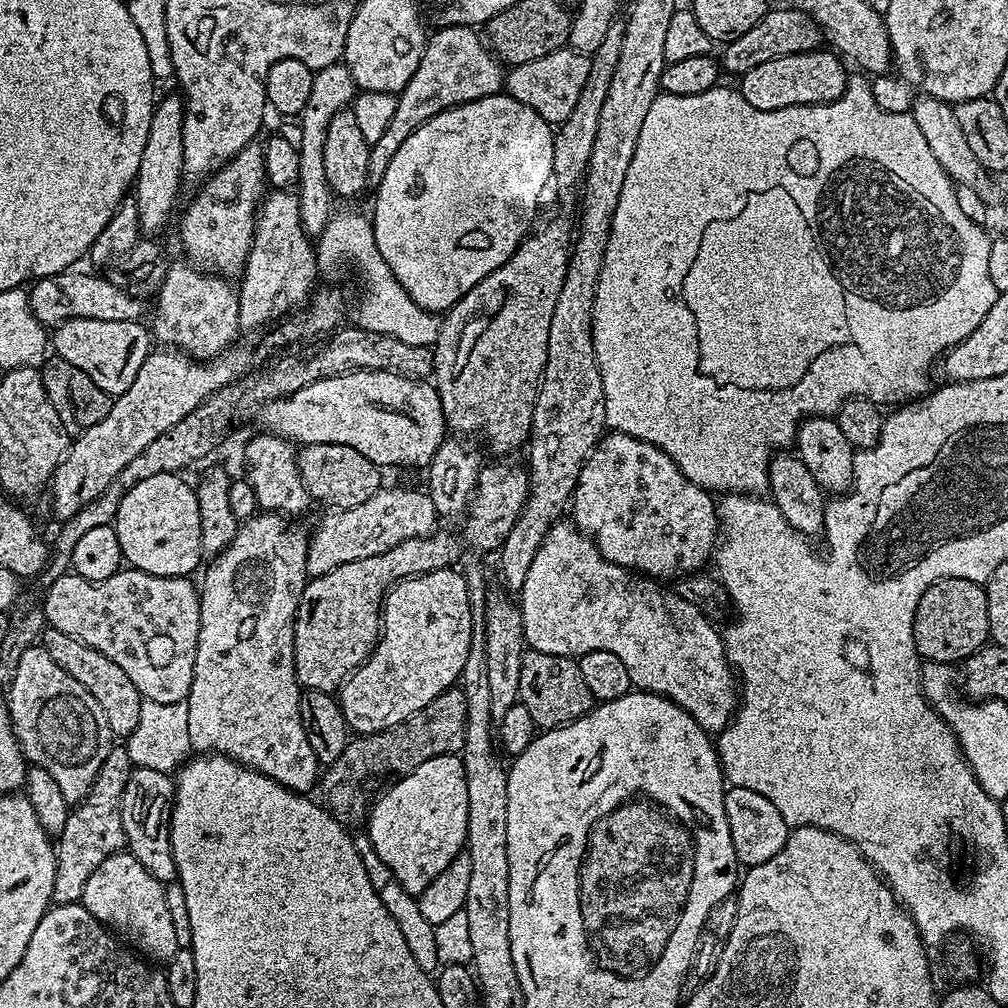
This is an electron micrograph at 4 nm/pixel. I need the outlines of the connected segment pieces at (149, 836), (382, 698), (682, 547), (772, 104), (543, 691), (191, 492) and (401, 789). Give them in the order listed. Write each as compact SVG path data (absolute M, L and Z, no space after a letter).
M133 767L130 774L130 782L126 782L126 790L122 794L122 830L124 831L124 843L127 851L131 852L154 878L158 878L161 884L169 884L177 879L176 863L170 846L170 826L172 825L172 805L176 798L176 785L173 777L166 772L158 770Z
M455 567L436 568L433 572L423 572L420 576L409 576L407 580L400 581L385 595L382 605L382 627L380 630L380 639L376 641L376 648L371 654L364 659L364 664L358 666L358 670L354 670L348 676L348 679L340 685L338 689L338 701L341 714L345 718L347 727L356 734L367 734L369 732L384 732L388 728L398 726L403 720L408 720L415 712L423 712L427 704L433 704L438 698L438 694L442 694L450 686L448 680L454 676L454 670L459 670L466 666L466 654L470 650L470 642L472 641L472 623L470 622L470 594L466 590L466 582L464 581L463 571L457 570Z
M609 431L607 434L601 436L600 441L596 443L594 451L588 455L588 460L578 474L576 488L572 492L570 520L585 536L589 536L595 542L601 556L606 557L607 560L614 562L618 566L631 568L633 572L643 574L649 578L664 578L660 576L680 578L685 574L699 573L703 569L700 567L707 560L709 563L713 559L714 549L718 544L718 508L714 503L713 493L707 492L705 488L698 487L694 482L690 482L690 478L686 478L686 474L682 474L682 470L678 470L678 466L670 458L670 454L666 454L658 446L654 446L650 442L642 442L638 438L622 432Z
M824 51L799 52L789 56L779 56L770 62L762 62L762 66L754 66L754 70L739 77L738 90L746 98L746 102L750 102L750 106L758 110L778 110L795 104L828 104L831 100L837 100L844 95L850 72L849 69L844 69L845 61L835 51Z
M525 651L522 658L522 675L518 677L518 690L518 703L526 706L530 718L534 718L536 727L540 730L566 726L585 716L594 707L590 686L586 686L580 665L571 656Z
M174 472L154 474L154 478L146 478L146 482L138 482L138 486L134 486L121 498L114 527L118 534L120 555L127 567L137 568L146 574L187 577L193 575L192 571L196 567L197 569L201 567L198 498L195 487L191 483L188 485L184 478L183 475Z
M459 755L439 756L438 758L430 758L430 762L422 762L422 766L418 766L418 770L414 770L410 774L406 774L395 784L384 789L377 795L373 805L368 809L366 817L366 825L368 824L368 840L372 843L372 848L376 851L376 856L392 871L394 879L400 883L400 888L404 892L409 892L412 898L418 898L422 894L422 890L426 890L426 886L430 886L430 882L434 882L434 878L438 878L438 874L442 874L442 870L446 870L446 866L450 866L450 862L454 862L454 858L459 852L465 851L466 841L468 839L468 811L470 810L470 794L466 790L466 770L464 769L464 761Z

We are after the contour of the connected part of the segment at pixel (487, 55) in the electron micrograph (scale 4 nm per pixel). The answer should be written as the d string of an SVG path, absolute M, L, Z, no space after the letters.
M450 24L437 29L436 33L433 31L429 35L422 62L418 62L418 70L414 70L414 78L410 78L410 82L406 82L404 89L396 96L394 122L386 126L382 138L369 147L369 181L379 182L382 174L386 174L386 166L390 166L390 158L398 154L398 146L402 146L402 142L406 142L418 126L451 108L497 95L505 87L505 65L496 59L492 48L482 39L481 33L480 36L476 33L479 31L475 27Z

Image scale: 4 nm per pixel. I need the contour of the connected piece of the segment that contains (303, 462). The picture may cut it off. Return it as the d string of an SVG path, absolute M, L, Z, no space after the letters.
M305 444L299 449L296 465L300 468L300 477L309 497L313 501L332 504L328 506L336 510L362 506L362 502L366 502L366 498L373 496L382 486L381 465L370 462L366 454L358 454L354 446Z

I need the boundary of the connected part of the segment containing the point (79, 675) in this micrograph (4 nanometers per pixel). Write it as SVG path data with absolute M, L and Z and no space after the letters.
M51 626L45 627L42 646L50 654L50 658L54 658L54 662L58 662L62 670L66 670L66 674L70 674L78 682L82 682L86 690L90 690L94 702L98 702L102 709L106 726L110 726L113 737L127 738L138 725L143 704L138 686L130 682L129 676L116 663L110 662L106 654L98 654L98 650L86 646L86 642L78 642L78 638L70 638L70 634L62 634L62 630L54 630Z

